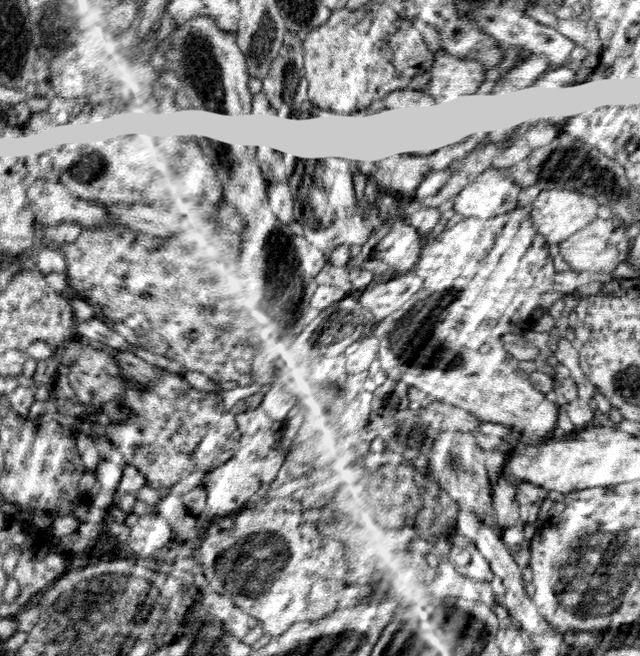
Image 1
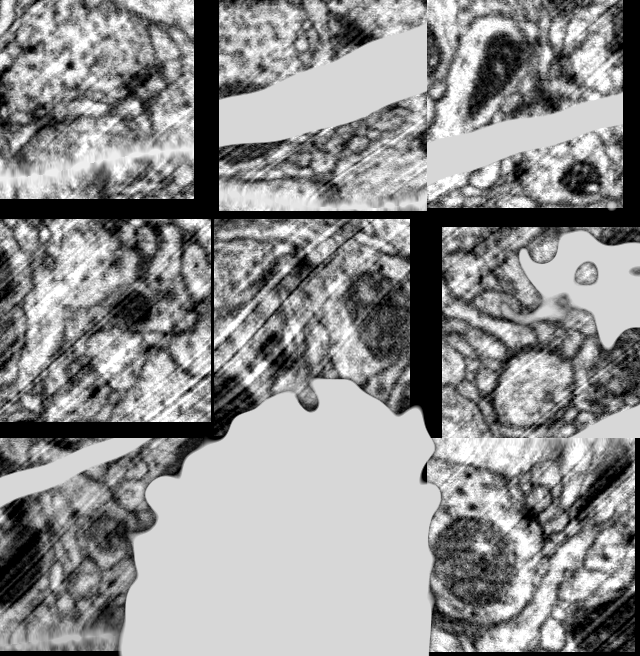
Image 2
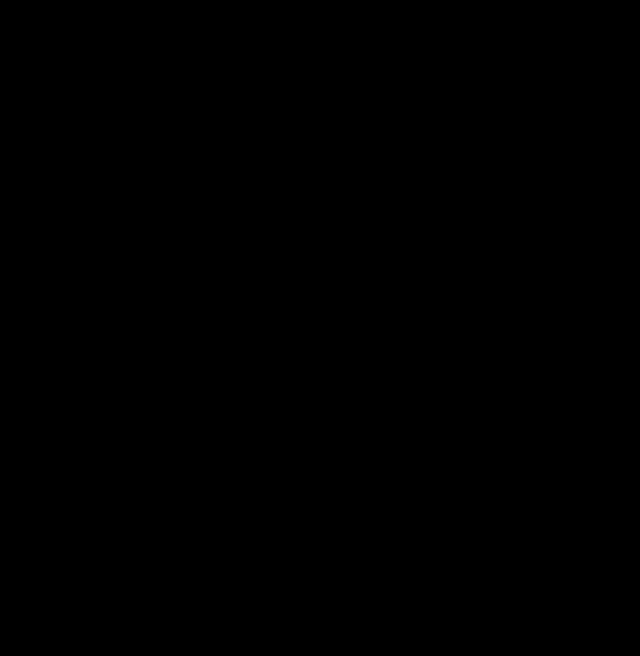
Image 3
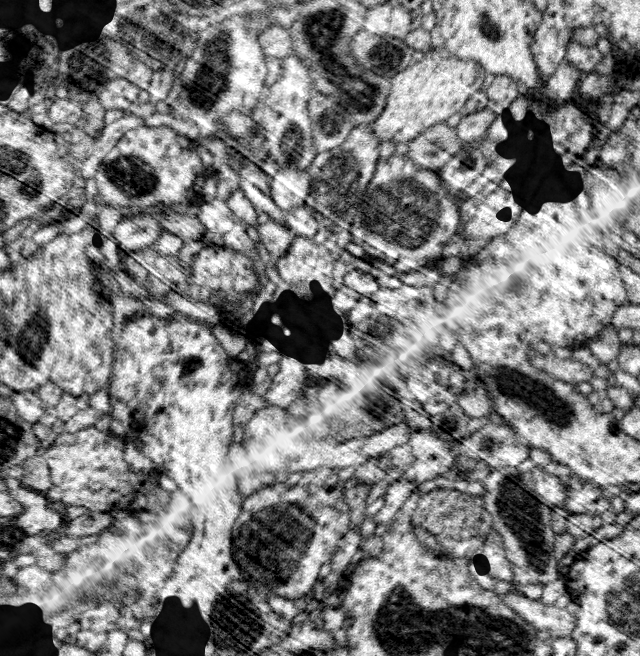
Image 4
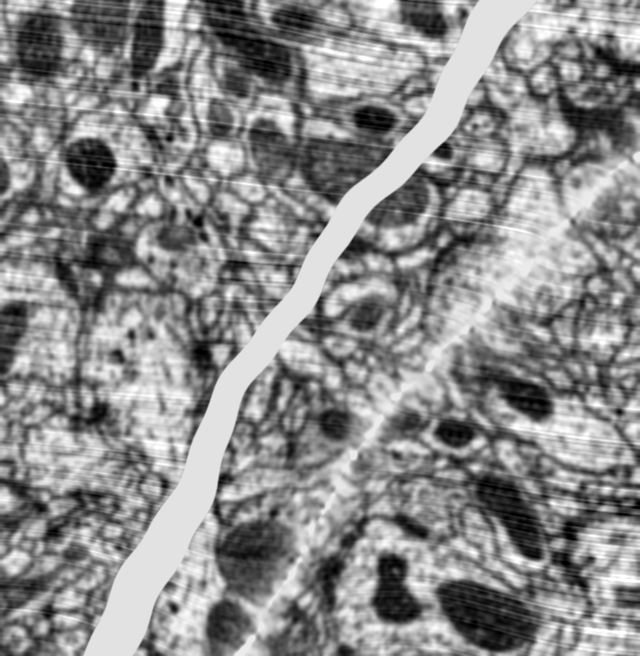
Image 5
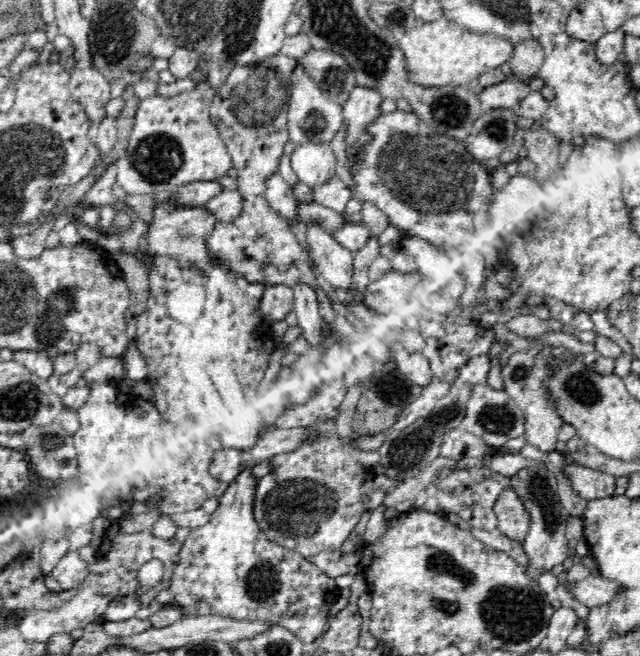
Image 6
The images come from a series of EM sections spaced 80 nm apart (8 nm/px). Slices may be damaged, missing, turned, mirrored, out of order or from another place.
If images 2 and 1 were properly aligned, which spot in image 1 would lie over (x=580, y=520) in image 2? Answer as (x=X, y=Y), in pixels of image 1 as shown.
(x=493, y=525)

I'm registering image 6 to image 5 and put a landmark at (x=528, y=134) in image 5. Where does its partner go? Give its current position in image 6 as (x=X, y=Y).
(x=583, y=115)

